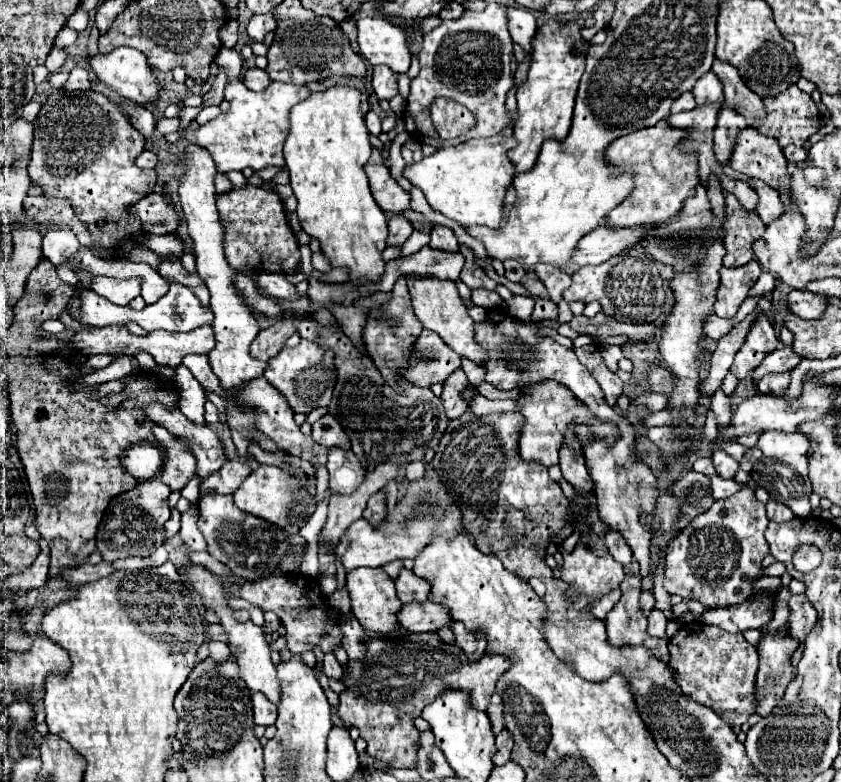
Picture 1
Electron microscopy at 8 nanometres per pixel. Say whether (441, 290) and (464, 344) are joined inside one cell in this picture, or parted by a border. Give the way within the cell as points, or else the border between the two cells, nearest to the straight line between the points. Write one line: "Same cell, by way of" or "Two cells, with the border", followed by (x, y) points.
Same cell, by way of (454, 318)

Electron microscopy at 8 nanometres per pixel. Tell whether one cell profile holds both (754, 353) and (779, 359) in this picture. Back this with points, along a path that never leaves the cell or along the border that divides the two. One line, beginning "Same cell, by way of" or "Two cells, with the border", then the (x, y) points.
Two cells, with the border (751, 377), (751, 373), (765, 360), (765, 357), (768, 354), (770, 354), (770, 352), (774, 352), (774, 350), (777, 350), (780, 346)

